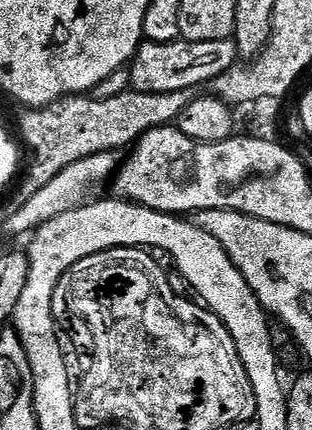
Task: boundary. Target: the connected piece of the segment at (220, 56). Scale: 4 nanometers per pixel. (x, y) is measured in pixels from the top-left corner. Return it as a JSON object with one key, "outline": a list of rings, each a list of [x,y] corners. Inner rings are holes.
{"outline":[[[232,39],[216,40],[215,42],[191,42],[190,40],[173,40],[169,44],[142,43],[137,55],[128,69],[133,79],[132,91],[147,94],[163,94],[188,88],[200,89],[208,85],[219,74],[238,63],[239,49]]]}

